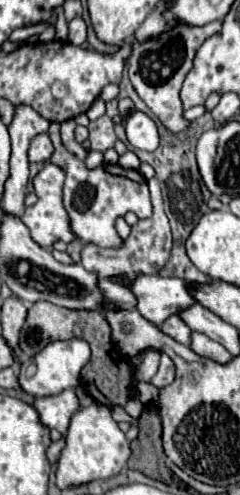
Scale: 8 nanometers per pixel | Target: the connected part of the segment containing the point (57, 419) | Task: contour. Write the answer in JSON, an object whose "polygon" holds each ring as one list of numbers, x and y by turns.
{"polygon":[[66,389,54,397,36,397,32,405,40,415,40,423,48,429,58,429,62,435,68,431,68,423,74,411,80,409,72,389]]}

